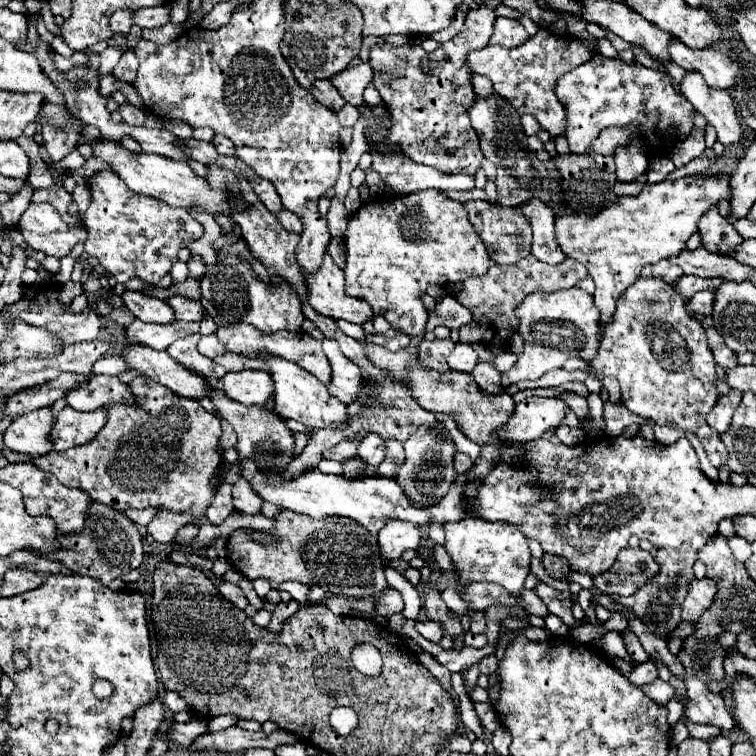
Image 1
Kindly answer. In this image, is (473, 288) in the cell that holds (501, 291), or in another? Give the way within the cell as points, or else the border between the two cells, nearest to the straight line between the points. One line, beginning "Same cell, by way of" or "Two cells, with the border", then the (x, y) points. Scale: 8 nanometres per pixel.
Same cell, by way of (486, 295)

